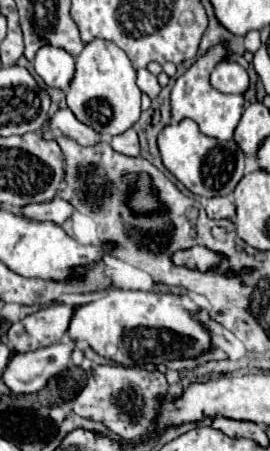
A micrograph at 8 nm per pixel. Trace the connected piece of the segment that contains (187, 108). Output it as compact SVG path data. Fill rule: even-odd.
M226 42L214 44L176 80L174 90L170 92L170 106L174 106L174 116L172 116L174 122L190 118L200 126L200 130L206 136L212 136L218 140L230 140L234 136L234 130L244 110L244 96L222 94L210 84L212 70L226 58L228 58L228 44Z

